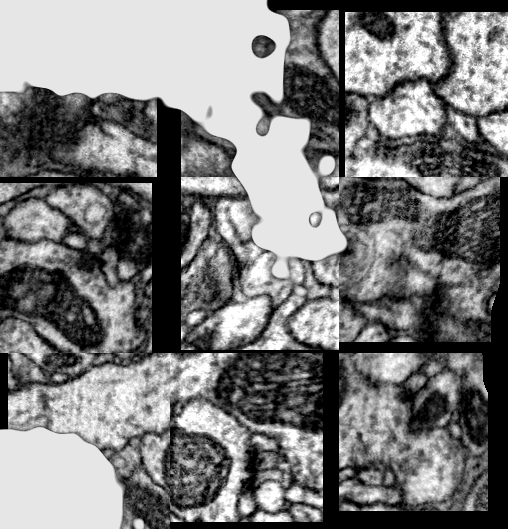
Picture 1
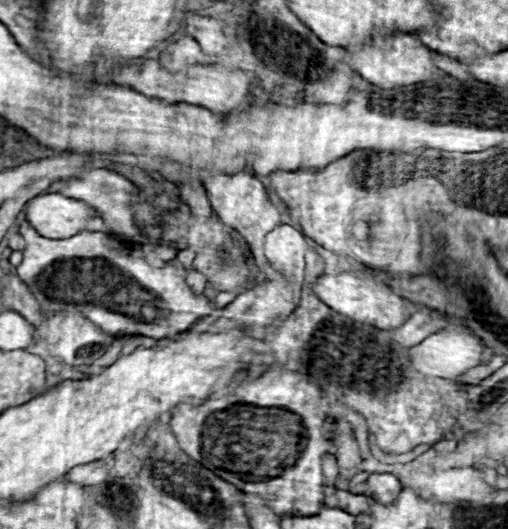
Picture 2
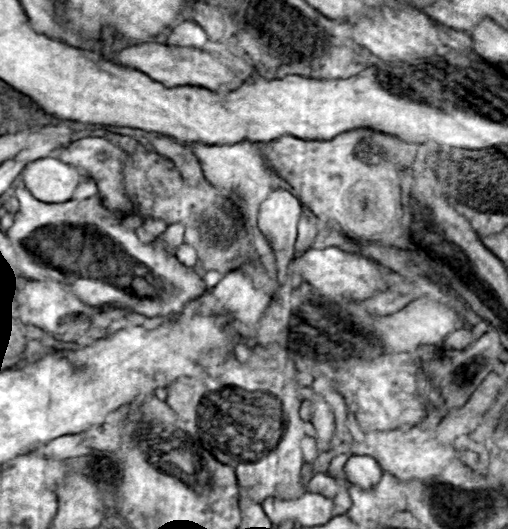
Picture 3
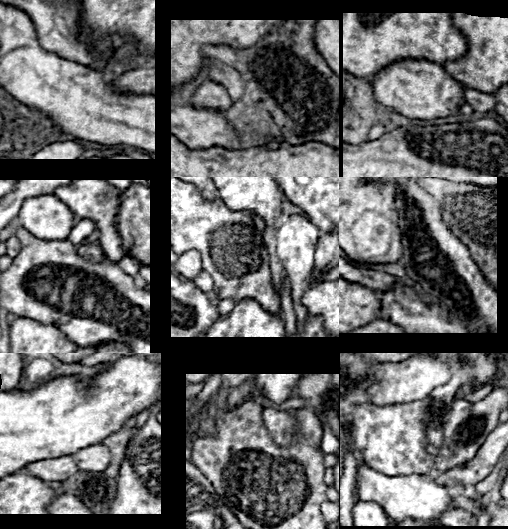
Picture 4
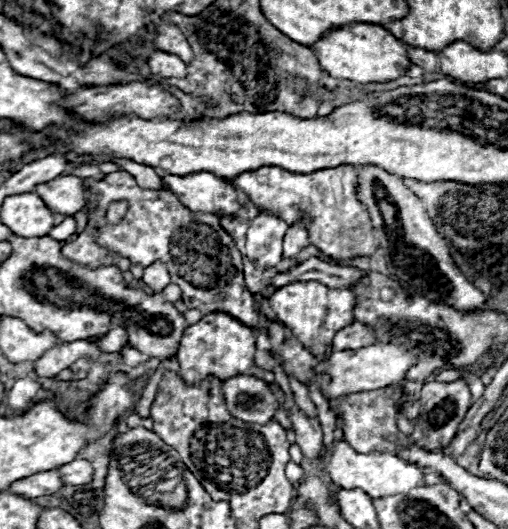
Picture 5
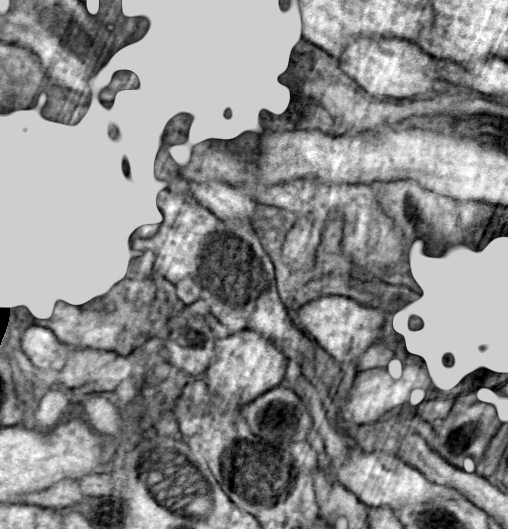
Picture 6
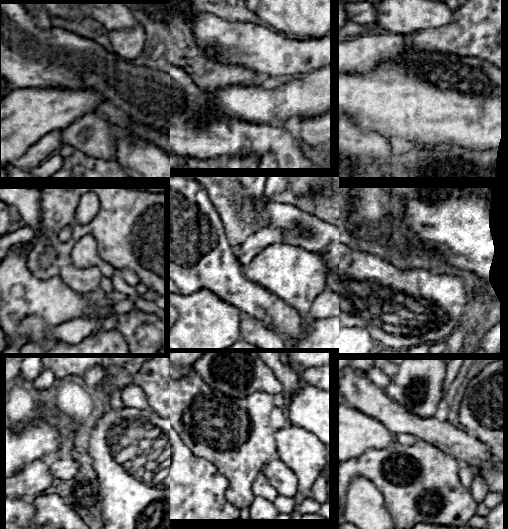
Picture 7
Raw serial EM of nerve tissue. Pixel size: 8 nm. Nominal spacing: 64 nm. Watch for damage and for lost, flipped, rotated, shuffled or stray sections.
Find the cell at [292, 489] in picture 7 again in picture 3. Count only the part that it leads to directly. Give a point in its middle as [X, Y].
[322, 484]

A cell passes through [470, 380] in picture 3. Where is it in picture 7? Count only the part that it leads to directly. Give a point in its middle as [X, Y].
[419, 386]

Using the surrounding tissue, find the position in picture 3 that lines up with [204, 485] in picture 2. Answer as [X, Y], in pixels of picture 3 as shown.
[201, 465]

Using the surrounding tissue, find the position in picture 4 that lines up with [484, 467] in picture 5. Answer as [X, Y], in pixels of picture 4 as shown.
[501, 491]

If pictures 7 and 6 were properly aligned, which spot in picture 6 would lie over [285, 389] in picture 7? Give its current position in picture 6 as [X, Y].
[328, 445]

